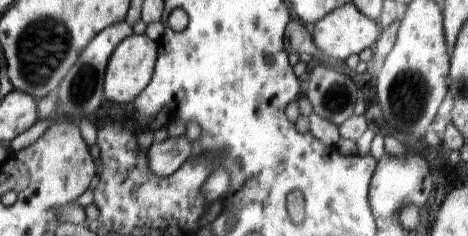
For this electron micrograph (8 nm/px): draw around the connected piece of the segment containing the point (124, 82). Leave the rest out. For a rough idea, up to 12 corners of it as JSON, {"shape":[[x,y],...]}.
{"shape":[[125,38],[103,78],[113,104],[129,104],[153,77],[155,44]]}

